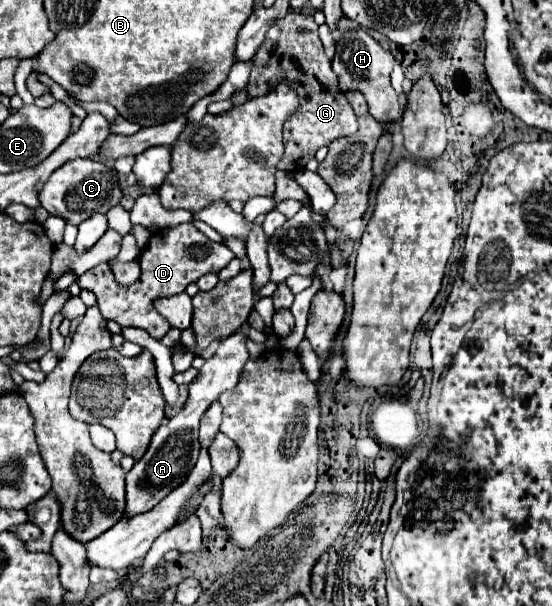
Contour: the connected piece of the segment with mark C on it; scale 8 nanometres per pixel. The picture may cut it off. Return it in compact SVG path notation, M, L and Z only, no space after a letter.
M75 159L59 167L49 181L39 191L41 205L57 217L63 217L71 225L79 225L81 221L93 217L95 213L107 213L111 207L119 205L123 193L117 183L117 173L109 165L93 159Z

